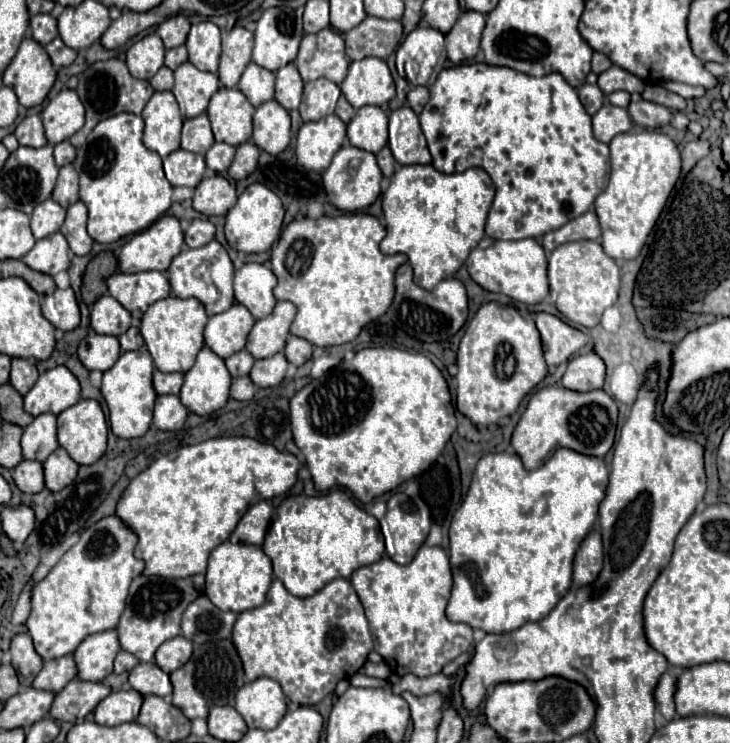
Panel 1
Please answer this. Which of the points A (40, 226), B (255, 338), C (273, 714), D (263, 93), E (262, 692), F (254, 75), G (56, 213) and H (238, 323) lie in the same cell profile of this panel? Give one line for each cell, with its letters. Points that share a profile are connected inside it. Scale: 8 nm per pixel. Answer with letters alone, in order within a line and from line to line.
A G
B
C E
D F
H

